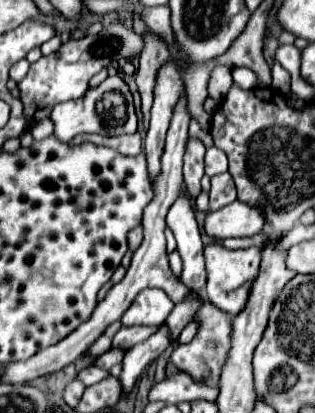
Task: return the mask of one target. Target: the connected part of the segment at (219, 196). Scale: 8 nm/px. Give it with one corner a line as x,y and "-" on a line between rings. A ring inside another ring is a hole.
228,173
214,175
210,189
210,211
218,211
232,201
236,201
236,185
232,177

